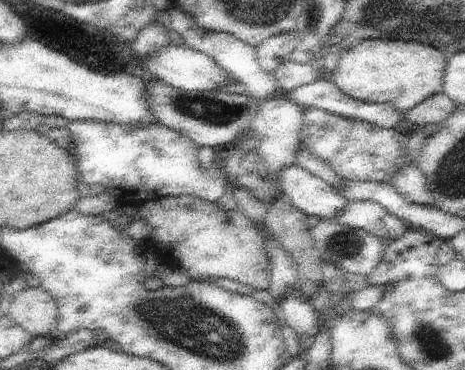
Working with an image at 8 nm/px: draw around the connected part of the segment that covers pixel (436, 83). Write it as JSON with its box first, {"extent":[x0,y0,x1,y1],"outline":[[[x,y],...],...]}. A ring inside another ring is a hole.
{"extent":[330,38,447,112],"outline":[[[366,38],[344,52],[330,79],[338,89],[355,100],[369,104],[392,104],[401,112],[409,112],[413,107],[437,94],[443,89],[447,57],[436,47],[416,40],[399,40],[398,38]]]}

